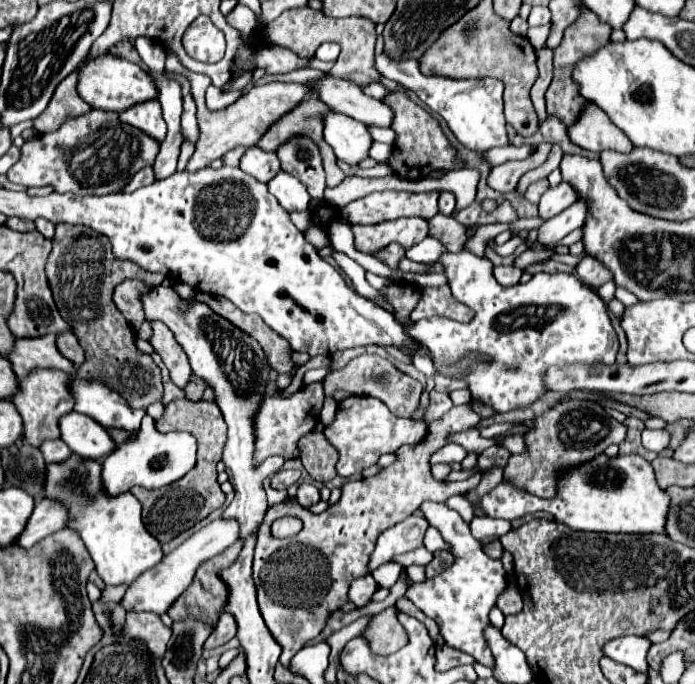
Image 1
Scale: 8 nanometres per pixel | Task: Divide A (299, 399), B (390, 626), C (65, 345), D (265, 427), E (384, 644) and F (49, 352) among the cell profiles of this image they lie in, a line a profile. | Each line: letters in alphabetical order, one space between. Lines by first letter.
A D
B E
C
F

